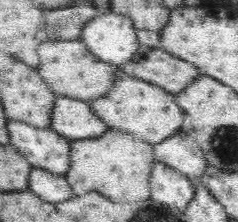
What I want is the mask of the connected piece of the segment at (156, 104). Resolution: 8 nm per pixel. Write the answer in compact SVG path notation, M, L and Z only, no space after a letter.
M122 74L116 75L111 89L100 98L89 101L94 114L110 129L116 129L156 143L180 132L185 114L174 100L174 94L155 84Z

